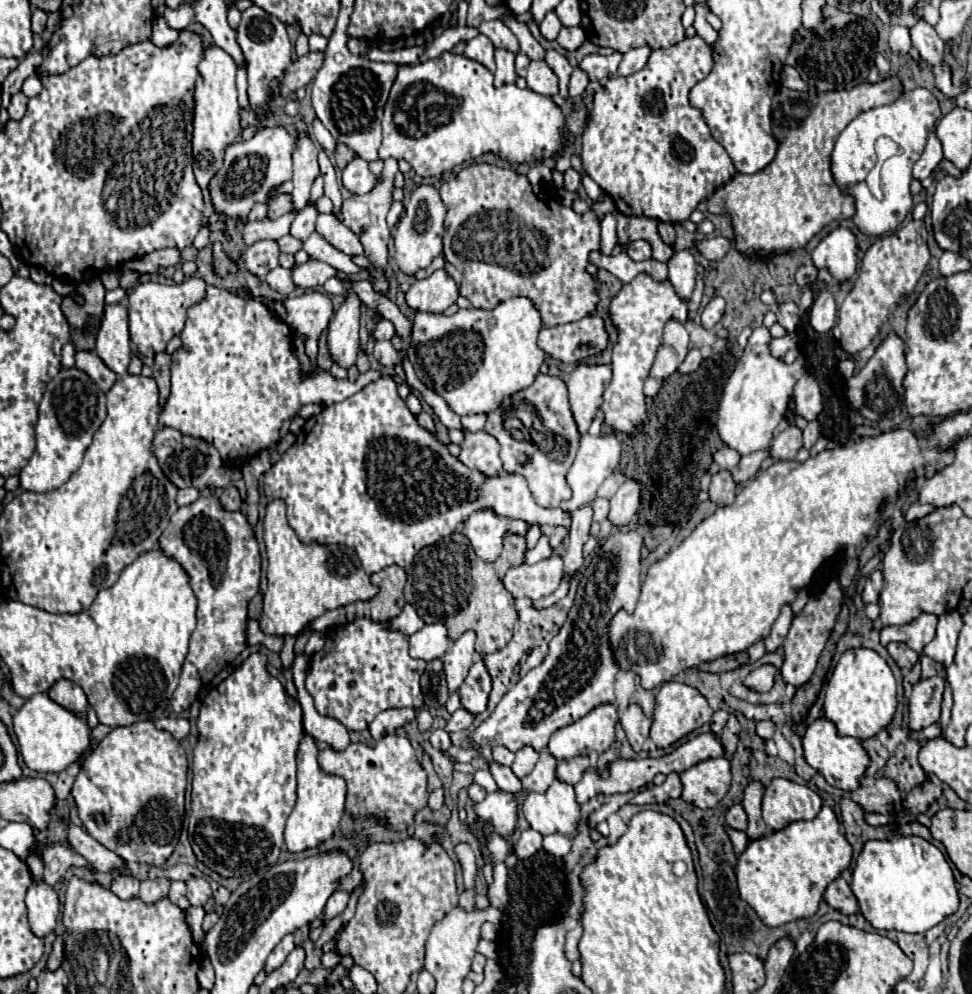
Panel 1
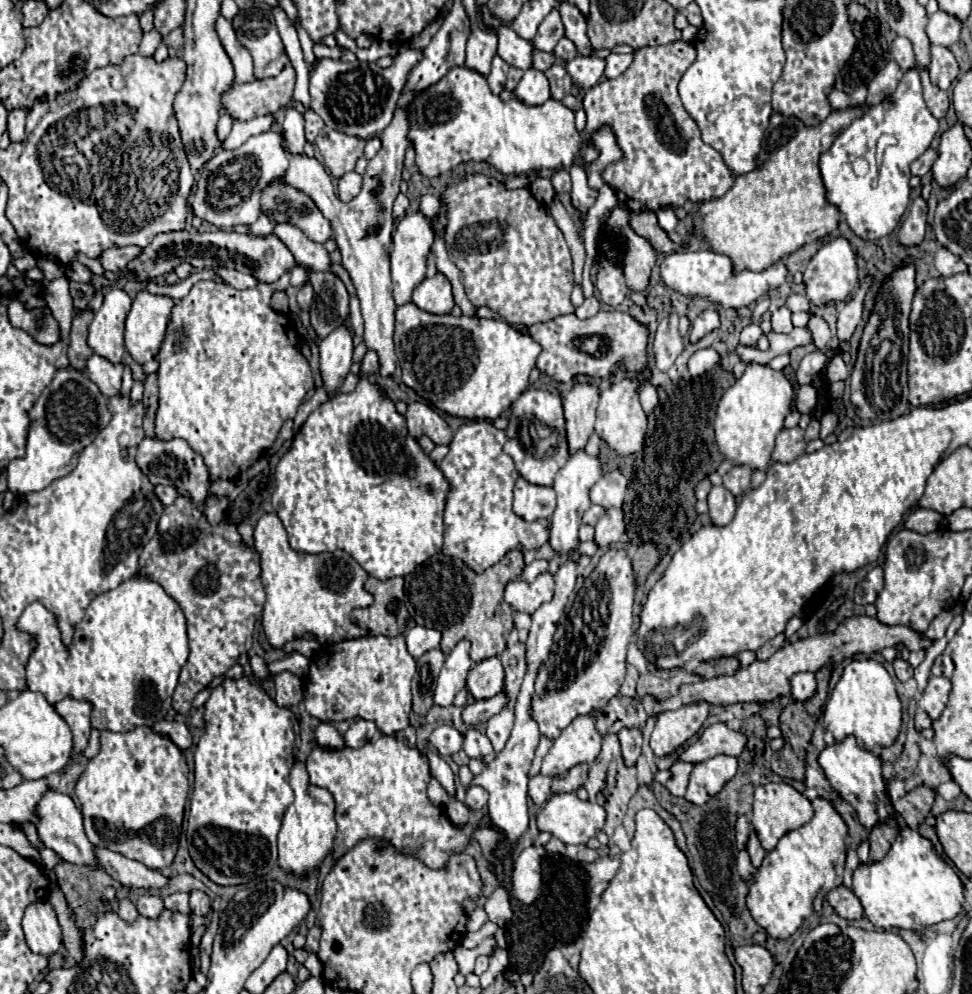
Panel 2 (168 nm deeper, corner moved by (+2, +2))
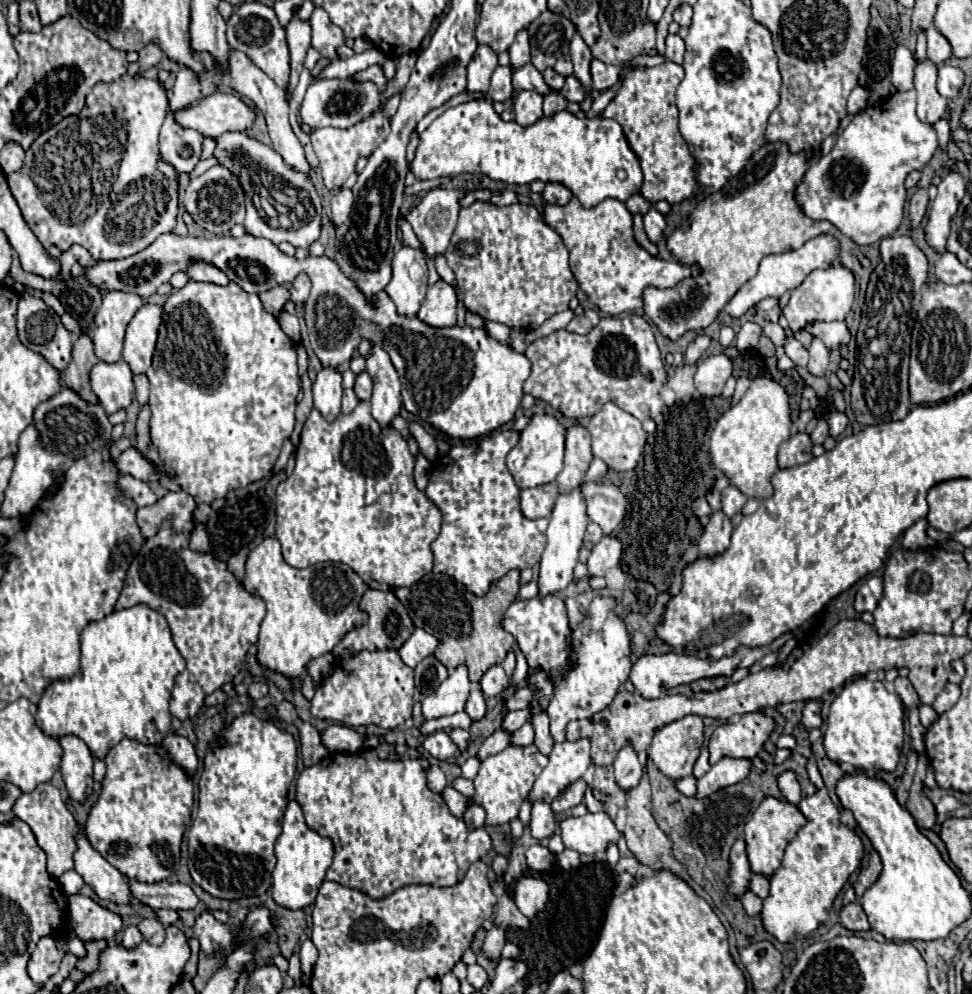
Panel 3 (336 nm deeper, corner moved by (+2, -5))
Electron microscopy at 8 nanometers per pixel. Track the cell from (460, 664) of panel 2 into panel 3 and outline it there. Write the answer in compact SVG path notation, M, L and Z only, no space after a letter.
M458 665L448 673L448 679L440 683L440 687L422 701L422 713L426 719L454 715L464 709L466 697L470 691L470 679L468 669L464 665Z

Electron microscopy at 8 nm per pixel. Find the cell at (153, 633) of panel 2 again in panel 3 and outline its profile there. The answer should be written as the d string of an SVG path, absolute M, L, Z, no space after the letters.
M146 603L112 611L104 619L90 621L84 627L80 635L80 645L82 645L80 671L72 679L56 679L46 687L36 713L38 727L54 737L72 733L84 739L92 755L100 759L104 759L110 747L114 747L126 737L148 745L160 745L162 739L172 729L170 727L172 715L168 711L168 703L170 703L174 679L178 673L186 669L186 659L180 655L180 651L174 645L166 617L154 611L152 607L148 607Z

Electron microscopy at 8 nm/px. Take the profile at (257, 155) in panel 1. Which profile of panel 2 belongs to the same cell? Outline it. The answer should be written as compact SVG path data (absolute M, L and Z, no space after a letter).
M264 132L248 138L236 150L218 150L204 166L196 192L192 192L192 212L216 228L230 230L238 224L252 224L260 216L260 192L276 178L282 178L288 168L282 138L276 132Z

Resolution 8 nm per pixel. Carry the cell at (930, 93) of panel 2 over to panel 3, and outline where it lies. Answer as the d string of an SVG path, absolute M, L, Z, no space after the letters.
M946 117L938 119L936 125L934 125L934 129L936 129L936 133L938 133L940 147L946 149L946 145L948 145L948 137L950 137L950 125L948 125L948 119L946 119Z

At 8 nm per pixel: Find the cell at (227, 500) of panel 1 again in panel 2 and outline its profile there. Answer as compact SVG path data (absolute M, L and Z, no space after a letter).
M206 500L204 504L204 514L210 524L218 524L222 520L222 514L228 506L228 500Z

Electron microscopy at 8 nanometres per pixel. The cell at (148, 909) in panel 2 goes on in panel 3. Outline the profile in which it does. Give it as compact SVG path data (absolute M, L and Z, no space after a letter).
M146 917L138 923L140 933L144 935L144 939L152 945L160 945L164 941L164 925L156 919L156 917Z

